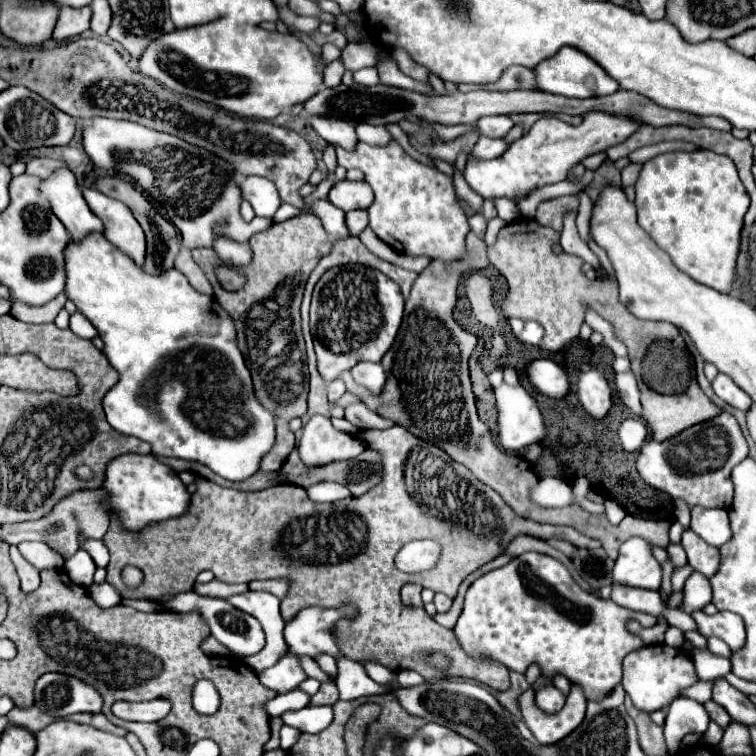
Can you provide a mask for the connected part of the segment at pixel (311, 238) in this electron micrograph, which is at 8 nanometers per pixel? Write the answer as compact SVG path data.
M306 211L288 221L272 223L272 227L268 227L266 231L252 235L250 247L254 259L242 269L246 283L238 291L226 291L218 283L216 269L220 265L220 259L214 255L212 249L192 249L192 257L196 265L206 271L206 277L214 287L214 297L220 301L224 311L228 311L236 325L238 347L252 375L256 399L276 417L274 447L272 451L268 451L268 455L264 455L264 461L260 461L262 471L276 471L294 449L294 433L288 429L290 419L302 417L306 413L308 365L300 331L300 301L304 293L304 283L308 281L308 275L316 267L316 263L324 255L328 255L328 251L332 251L332 241L324 231L320 219Z

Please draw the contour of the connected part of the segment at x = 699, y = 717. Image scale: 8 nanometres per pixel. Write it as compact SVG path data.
M678 697L670 703L666 723L663 725L664 739L668 751L678 751L680 741L686 733L704 733L708 727L706 711L698 701Z

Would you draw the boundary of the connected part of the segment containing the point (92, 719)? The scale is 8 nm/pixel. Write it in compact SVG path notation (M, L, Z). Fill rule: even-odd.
M78 713L78 715L72 715L70 719L76 721L76 723L92 725L92 727L96 727L96 729L100 729L100 731L106 731L106 733L112 733L112 735L118 735L118 737L124 737L124 735L126 735L126 731L124 731L122 727L112 725L102 713L96 713L96 715L92 715L92 713Z

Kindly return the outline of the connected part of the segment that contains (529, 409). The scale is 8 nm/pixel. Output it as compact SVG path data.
M506 385L496 389L498 409L498 445L504 451L522 451L546 437L544 417L534 397L522 385Z

